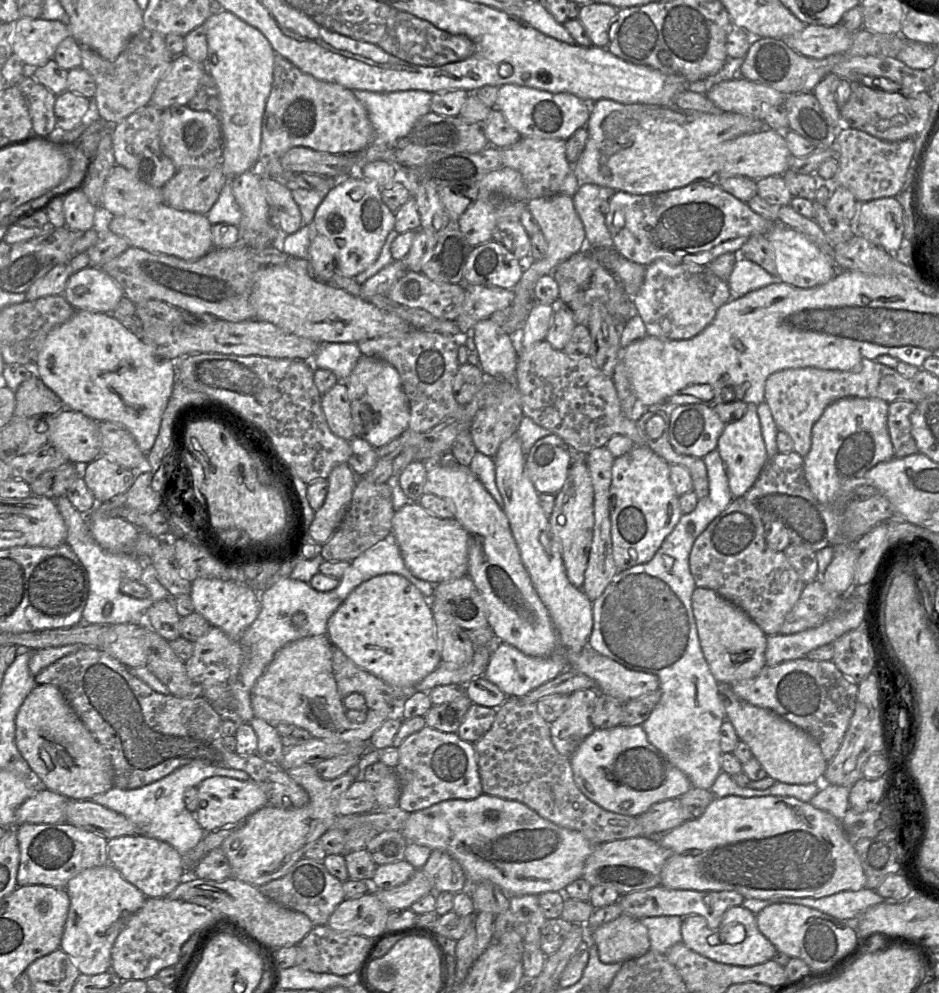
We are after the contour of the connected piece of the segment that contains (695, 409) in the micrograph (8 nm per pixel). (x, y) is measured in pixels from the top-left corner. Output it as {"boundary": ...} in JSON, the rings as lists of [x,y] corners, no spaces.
{"boundary":[[[701,404],[681,405],[672,408],[668,416],[669,442],[676,452],[703,458],[717,449],[726,424],[713,408]]]}

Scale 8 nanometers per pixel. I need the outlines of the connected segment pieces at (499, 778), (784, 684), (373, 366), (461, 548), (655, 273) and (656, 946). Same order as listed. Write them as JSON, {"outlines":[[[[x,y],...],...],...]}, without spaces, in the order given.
{"outlines":[[[[507,697],[496,709],[496,717],[491,728],[473,745],[483,793],[524,803],[554,824],[580,832],[594,845],[645,836],[638,816],[605,810],[581,792],[574,781],[570,758],[562,756],[554,747],[550,724],[540,716],[536,703],[523,702],[519,697]]],[[[807,657],[782,662],[776,666],[765,665],[760,672],[745,680],[731,683],[733,692],[742,700],[769,709],[801,728],[813,737],[827,762],[838,751],[855,710],[858,685],[849,680],[831,661],[810,660]]],[[[361,355],[344,383],[348,392],[356,437],[364,439],[374,448],[379,448],[399,438],[408,429],[409,402],[399,373],[391,364],[377,357]]],[[[418,501],[396,511],[392,531],[407,569],[417,578],[437,585],[468,575],[468,534],[455,519],[443,519],[425,510]]],[[[664,260],[646,266],[643,284],[633,296],[633,303],[644,322],[647,335],[669,340],[690,339],[699,334],[713,321],[717,310],[729,300],[728,282],[713,274],[707,266],[673,265]]],[[[656,916],[640,919],[647,928],[650,950],[665,954],[673,945],[682,942],[680,916]]]]}

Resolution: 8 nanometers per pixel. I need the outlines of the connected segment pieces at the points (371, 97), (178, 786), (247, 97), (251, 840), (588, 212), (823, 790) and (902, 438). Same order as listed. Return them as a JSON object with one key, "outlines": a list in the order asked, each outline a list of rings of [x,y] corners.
{"outlines":[[[[354,90],[355,97],[365,106],[369,120],[375,130],[376,138],[366,149],[357,153],[360,168],[371,161],[386,161],[388,149],[395,148],[396,142],[406,137],[417,120],[431,111],[432,95],[423,90],[406,90],[390,93],[376,93],[366,90]]],[[[189,764],[140,788],[121,789],[113,786],[105,793],[94,796],[92,800],[124,815],[136,824],[141,834],[170,844],[184,856],[190,853],[207,833],[199,825],[195,813],[190,812],[186,808],[183,798],[184,793],[188,788],[197,787],[204,779],[213,776],[230,777],[242,781],[251,779],[250,776],[242,770],[213,767],[204,764]]],[[[226,10],[209,17],[203,26],[208,43],[208,57],[204,65],[218,86],[217,98],[221,107],[218,119],[223,146],[221,167],[226,178],[232,180],[256,169],[263,114],[272,88],[276,53],[260,31]]],[[[310,764],[287,772],[297,784],[306,790],[309,795],[309,802],[305,806],[295,809],[283,809],[268,804],[242,821],[221,845],[221,849],[231,865],[233,877],[253,884],[256,887],[286,875],[290,868],[304,857],[305,852],[311,845],[333,827],[334,821],[338,816],[337,805],[340,797],[354,781],[353,776],[349,772],[332,780],[323,779],[318,774],[316,767]]],[[[582,182],[572,197],[575,210],[580,217],[585,234],[586,246],[611,249],[612,237],[605,223],[605,215],[600,210],[603,201],[609,201],[616,191],[591,182]]],[[[824,775],[815,783],[819,791],[809,803],[842,821],[849,808],[850,787],[826,784]]],[[[895,401],[888,405],[887,428],[896,458],[919,453],[911,434],[911,415],[916,407],[917,403],[910,401]]]]}

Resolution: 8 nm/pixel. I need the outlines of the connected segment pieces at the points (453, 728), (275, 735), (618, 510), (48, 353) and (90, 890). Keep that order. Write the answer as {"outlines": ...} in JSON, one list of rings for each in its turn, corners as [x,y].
{"outlines":[[[[466,694],[440,705],[432,705],[424,715],[426,725],[442,732],[456,733],[472,704]]],[[[255,717],[249,724],[258,738],[257,754],[265,761],[280,764],[286,749],[276,728],[265,720]]],[[[634,446],[613,461],[609,497],[612,552],[618,569],[650,561],[683,514],[670,479],[670,464],[649,447]]],[[[75,310],[67,321],[49,332],[37,354],[34,370],[43,383],[60,397],[65,408],[83,413],[98,422],[121,424],[146,454],[157,437],[163,411],[176,381],[174,360],[158,357],[148,344],[122,325],[111,313],[87,310]]],[[[110,863],[82,870],[67,882],[65,890],[69,895],[70,906],[60,949],[71,957],[73,964],[81,974],[96,975],[109,971],[111,969],[111,951],[116,938],[125,928],[130,918],[143,906],[147,897],[125,880]]]]}

